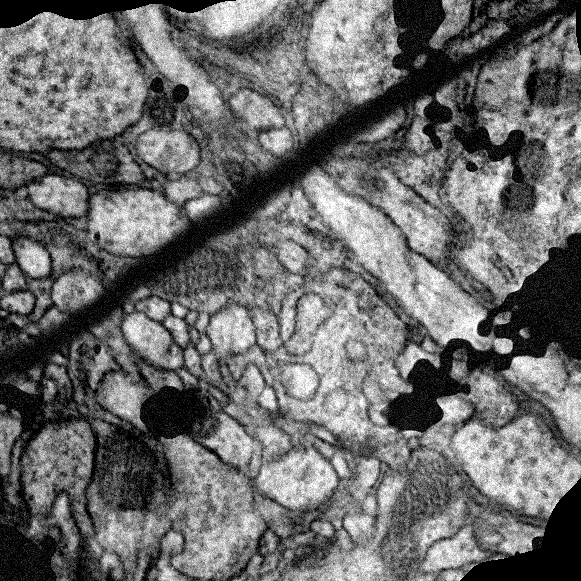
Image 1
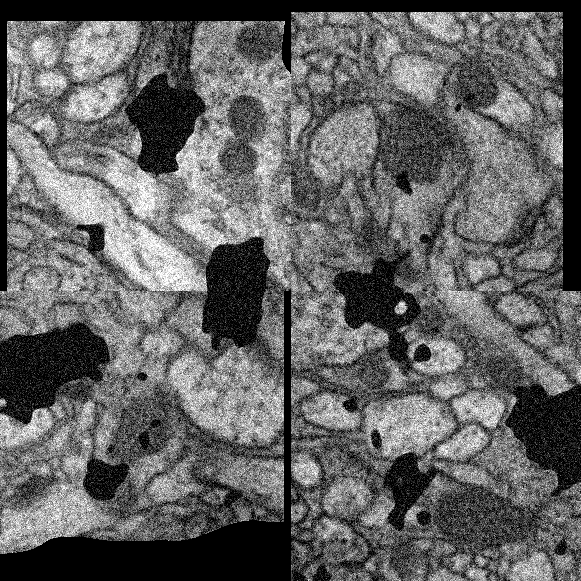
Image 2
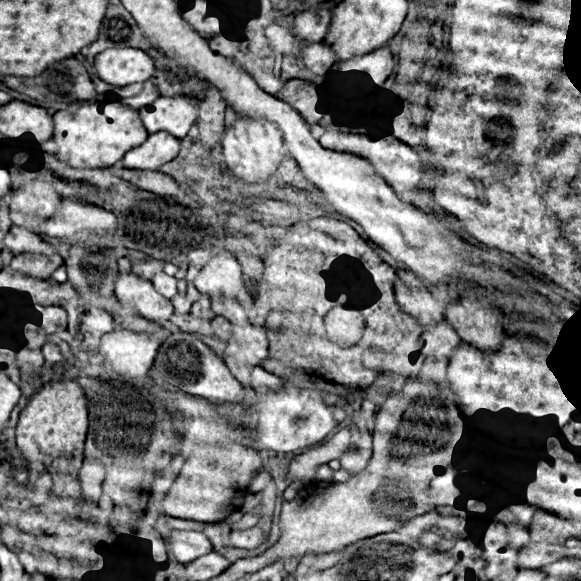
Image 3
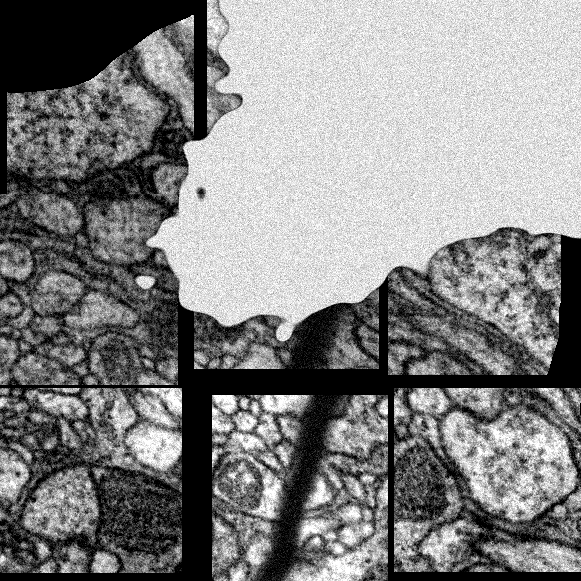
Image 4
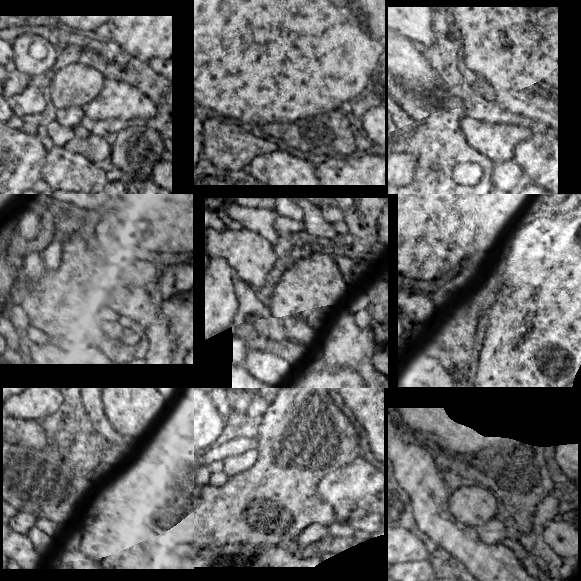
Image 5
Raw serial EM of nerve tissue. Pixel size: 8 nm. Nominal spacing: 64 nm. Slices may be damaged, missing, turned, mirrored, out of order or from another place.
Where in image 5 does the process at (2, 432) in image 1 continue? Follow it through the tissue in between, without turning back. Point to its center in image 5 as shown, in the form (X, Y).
(249, 254)

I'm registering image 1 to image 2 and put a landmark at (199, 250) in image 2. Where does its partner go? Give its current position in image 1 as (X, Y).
(477, 288)

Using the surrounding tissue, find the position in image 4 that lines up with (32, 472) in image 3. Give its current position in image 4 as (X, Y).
(38, 557)

